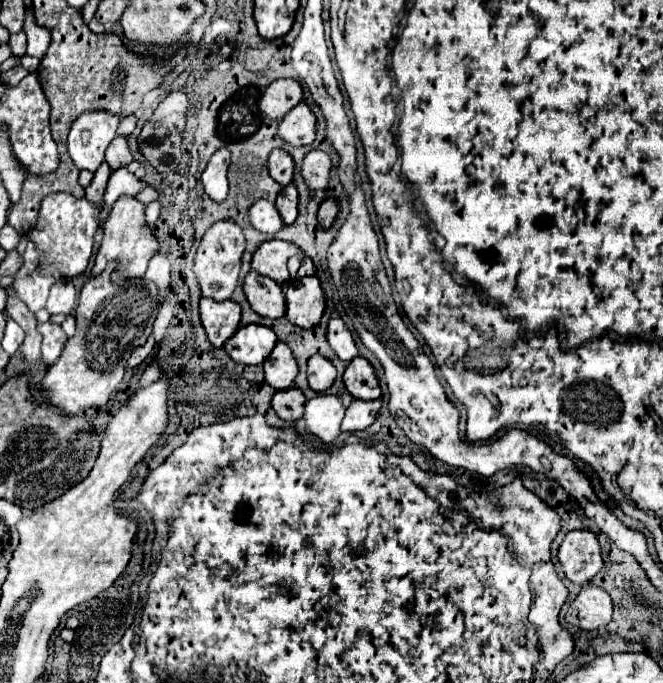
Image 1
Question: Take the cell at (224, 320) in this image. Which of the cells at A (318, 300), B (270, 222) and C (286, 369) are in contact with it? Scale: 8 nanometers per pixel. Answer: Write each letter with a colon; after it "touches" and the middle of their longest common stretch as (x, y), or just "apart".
A: apart
B: apart
C: apart

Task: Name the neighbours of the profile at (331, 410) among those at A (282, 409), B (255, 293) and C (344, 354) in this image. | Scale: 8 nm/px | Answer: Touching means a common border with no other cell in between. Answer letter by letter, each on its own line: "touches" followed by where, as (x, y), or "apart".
A: touches (304, 409)
B: apart
C: apart

